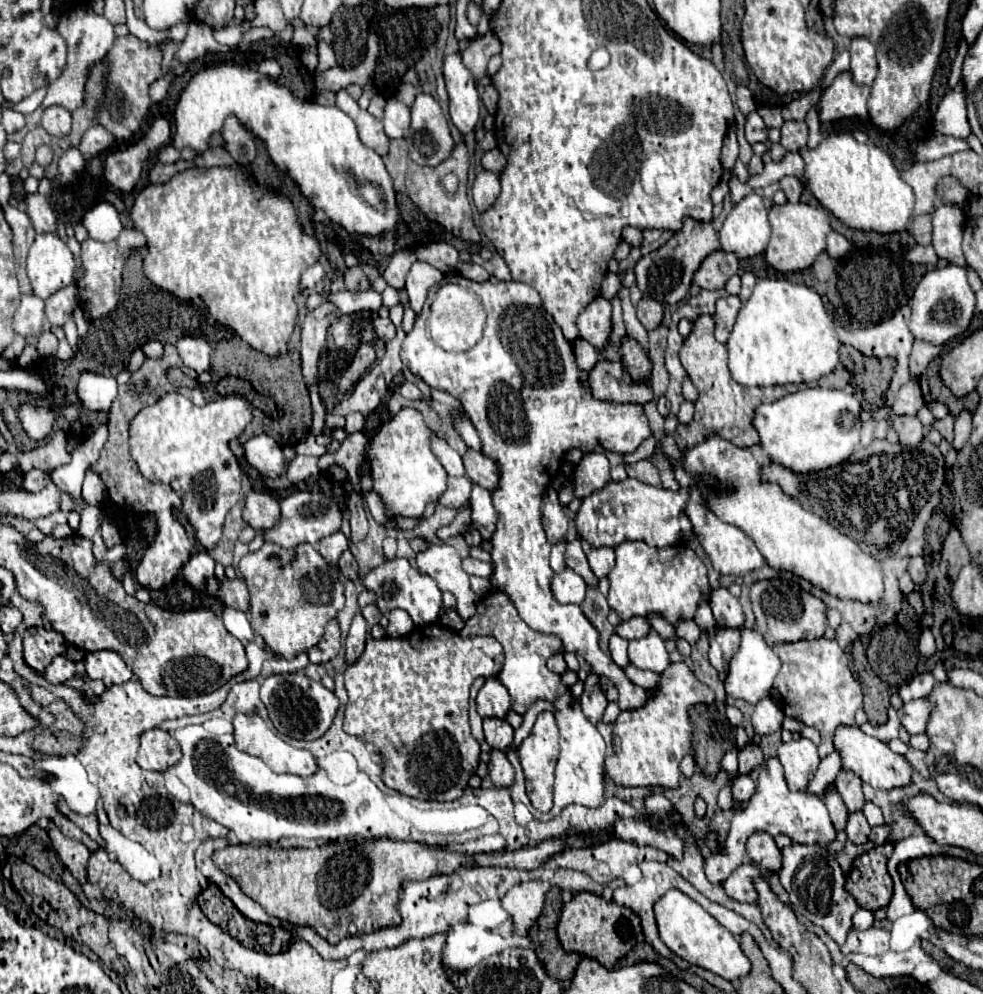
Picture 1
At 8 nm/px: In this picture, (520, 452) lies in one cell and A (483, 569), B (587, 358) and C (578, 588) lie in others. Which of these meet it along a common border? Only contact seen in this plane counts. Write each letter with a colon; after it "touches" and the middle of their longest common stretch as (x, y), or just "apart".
A: touches (491, 570)
B: touches (576, 361)
C: touches (554, 596)

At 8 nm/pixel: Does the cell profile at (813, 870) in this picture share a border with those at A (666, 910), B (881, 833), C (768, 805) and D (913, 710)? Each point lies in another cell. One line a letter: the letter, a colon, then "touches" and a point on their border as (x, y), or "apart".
A: apart
B: apart
C: touches (810, 844)
D: apart

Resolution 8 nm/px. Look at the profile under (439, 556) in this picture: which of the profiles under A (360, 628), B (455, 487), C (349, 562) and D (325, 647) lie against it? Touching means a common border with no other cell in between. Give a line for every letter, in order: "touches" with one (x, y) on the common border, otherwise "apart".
A: apart
B: apart
C: apart
D: apart

